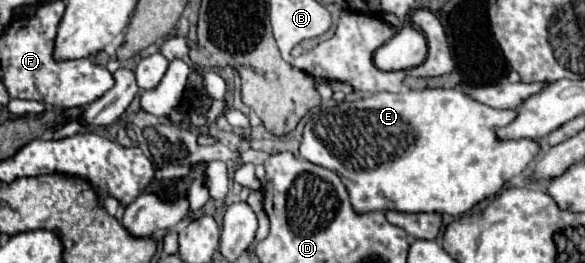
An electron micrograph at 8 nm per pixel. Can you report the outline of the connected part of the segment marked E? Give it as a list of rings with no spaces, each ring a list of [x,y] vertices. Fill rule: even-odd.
[[[422,89],[406,93],[374,93],[352,103],[314,113],[304,127],[300,157],[332,169],[344,181],[350,203],[356,213],[370,211],[406,211],[406,213],[446,213],[458,217],[476,203],[496,195],[512,177],[522,175],[532,157],[540,151],[536,141],[500,141],[496,129],[508,125],[516,117],[514,111],[500,111],[482,105],[456,89]]]

